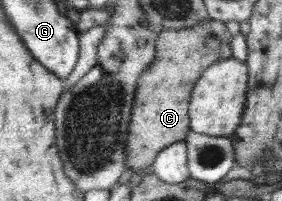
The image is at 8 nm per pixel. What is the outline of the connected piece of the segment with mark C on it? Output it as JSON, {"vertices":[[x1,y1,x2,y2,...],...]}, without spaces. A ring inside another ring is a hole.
{"vertices":[[212,20,180,30,162,30,159,37,159,59,138,79,136,99,132,109,132,121,126,137,126,168,133,170,151,169,160,151,176,141,186,139,191,131,191,90,202,77,203,71,222,59,232,58,230,51,232,35,224,22]]}

